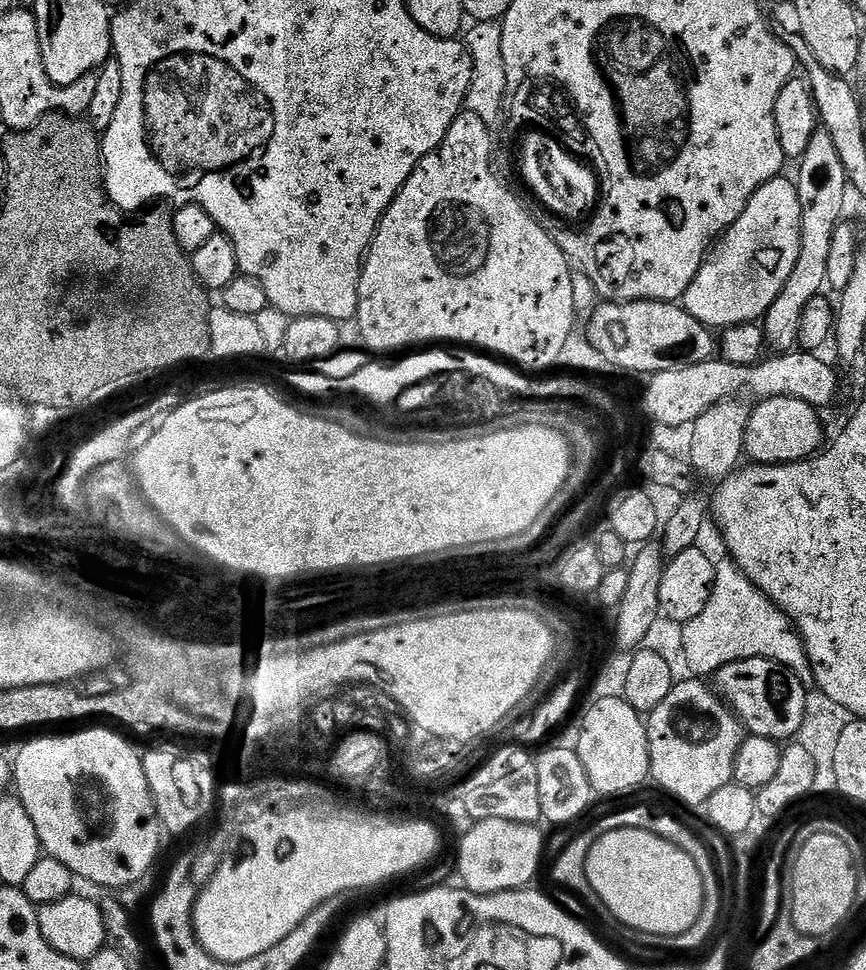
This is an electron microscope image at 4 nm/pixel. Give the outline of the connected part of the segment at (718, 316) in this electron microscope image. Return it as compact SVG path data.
M777 178L766 182L750 198L746 210L734 221L718 243L709 251L704 265L698 270L694 282L685 290L682 306L698 322L713 330L733 328L739 324L751 324L763 318L770 306L782 293L783 286L791 276L798 262L800 250L800 227L802 206L799 204L799 190L790 179Z

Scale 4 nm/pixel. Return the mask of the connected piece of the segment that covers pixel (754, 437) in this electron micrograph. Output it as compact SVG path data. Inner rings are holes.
M770 397L761 399L756 405L751 409L746 426L743 453L751 463L793 464L821 451L825 443L824 428L820 425L821 413L816 408L794 397Z

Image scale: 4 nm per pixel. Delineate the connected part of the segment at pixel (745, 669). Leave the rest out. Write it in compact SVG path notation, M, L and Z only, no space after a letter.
M746 658L730 662L712 678L718 696L736 713L741 724L753 736L788 742L799 737L806 718L806 698L809 689L792 669L766 658Z

